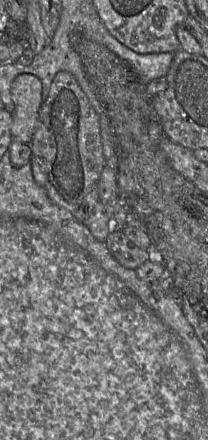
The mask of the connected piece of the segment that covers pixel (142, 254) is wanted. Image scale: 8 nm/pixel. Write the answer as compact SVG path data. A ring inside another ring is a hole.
M122 230L109 234L104 243L112 256L126 268L137 269L153 258L152 251L132 244Z

